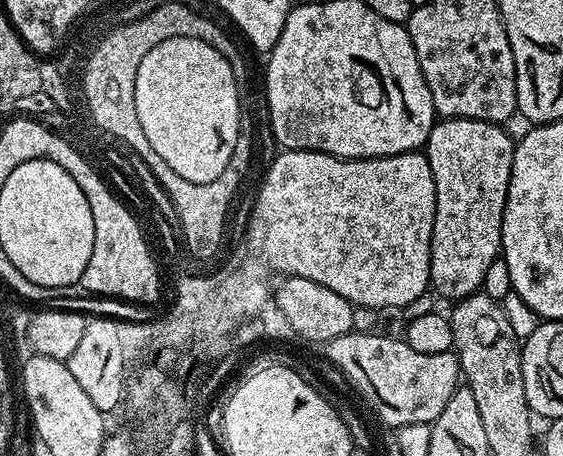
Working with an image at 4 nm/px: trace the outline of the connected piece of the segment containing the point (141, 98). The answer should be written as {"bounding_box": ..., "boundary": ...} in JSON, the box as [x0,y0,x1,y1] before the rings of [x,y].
{"bounding_box":[136,37,244,183],"boundary":[[[172,37],[144,53],[144,61],[140,61],[140,69],[136,73],[136,117],[140,117],[148,145],[152,145],[152,149],[156,149],[156,153],[160,153],[164,162],[180,173],[184,181],[207,183],[216,181],[216,177],[224,173],[224,165],[228,165],[236,149],[244,110],[243,100],[238,96],[239,86],[232,73],[232,65],[228,65],[228,61],[224,61],[224,57],[220,57],[220,53],[203,39]]]}

